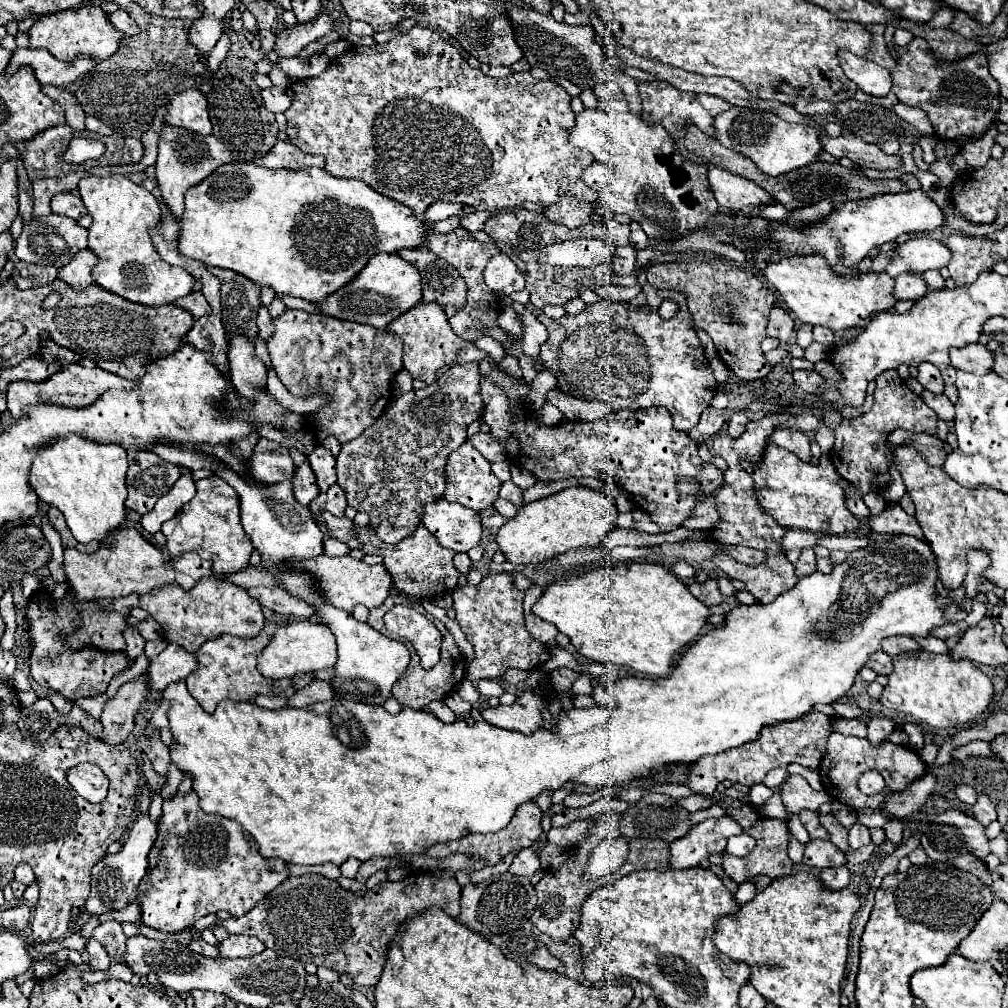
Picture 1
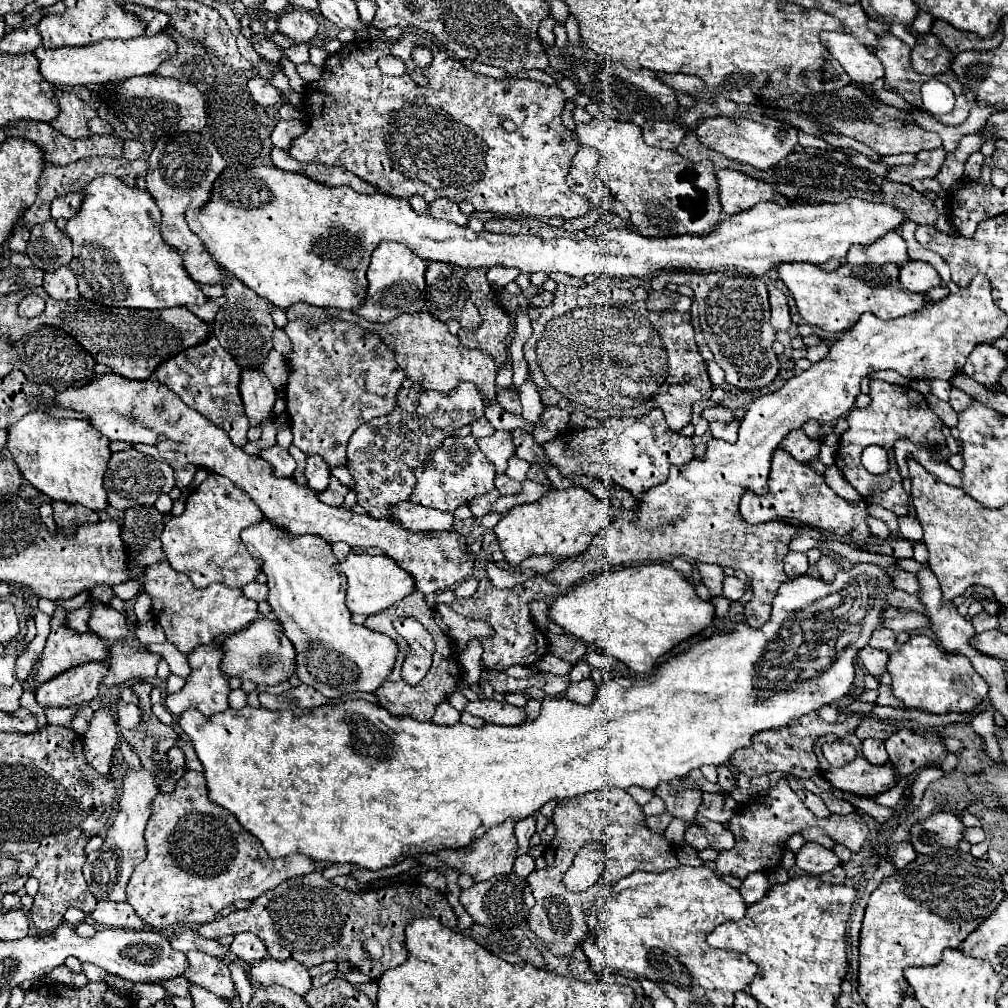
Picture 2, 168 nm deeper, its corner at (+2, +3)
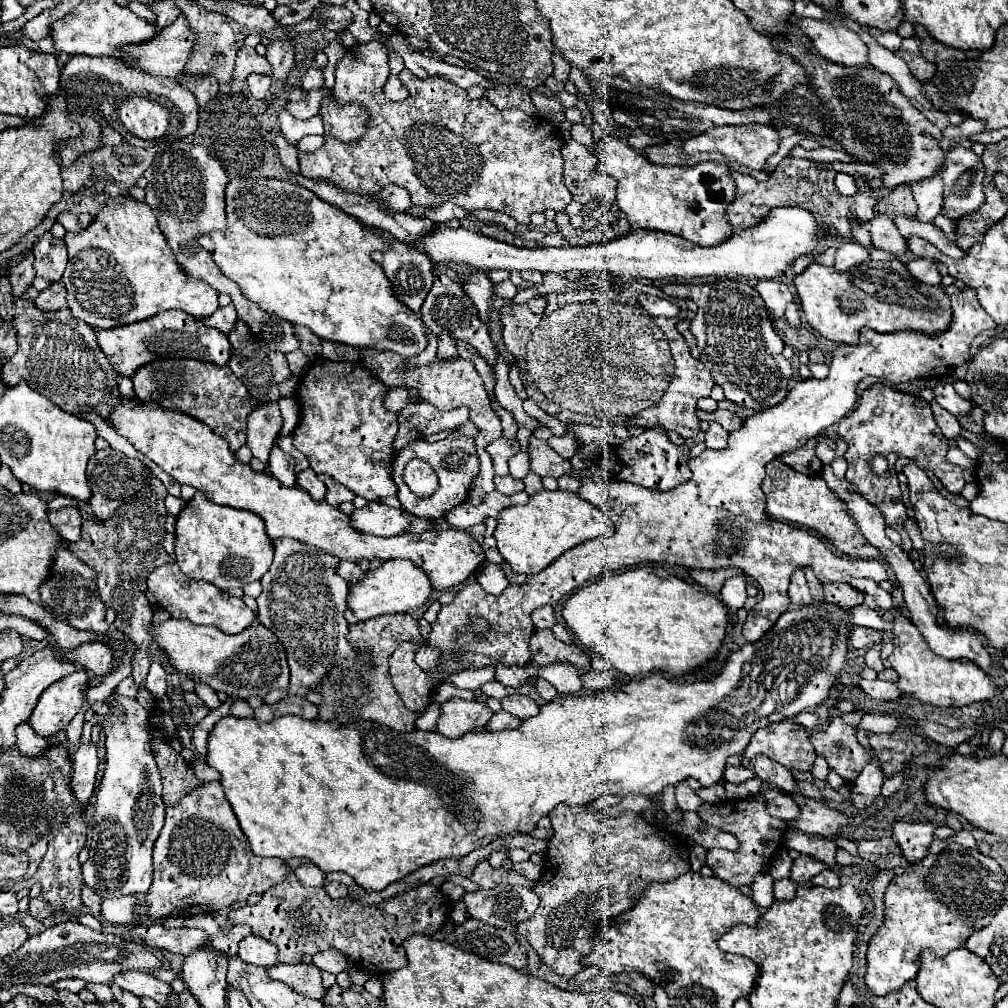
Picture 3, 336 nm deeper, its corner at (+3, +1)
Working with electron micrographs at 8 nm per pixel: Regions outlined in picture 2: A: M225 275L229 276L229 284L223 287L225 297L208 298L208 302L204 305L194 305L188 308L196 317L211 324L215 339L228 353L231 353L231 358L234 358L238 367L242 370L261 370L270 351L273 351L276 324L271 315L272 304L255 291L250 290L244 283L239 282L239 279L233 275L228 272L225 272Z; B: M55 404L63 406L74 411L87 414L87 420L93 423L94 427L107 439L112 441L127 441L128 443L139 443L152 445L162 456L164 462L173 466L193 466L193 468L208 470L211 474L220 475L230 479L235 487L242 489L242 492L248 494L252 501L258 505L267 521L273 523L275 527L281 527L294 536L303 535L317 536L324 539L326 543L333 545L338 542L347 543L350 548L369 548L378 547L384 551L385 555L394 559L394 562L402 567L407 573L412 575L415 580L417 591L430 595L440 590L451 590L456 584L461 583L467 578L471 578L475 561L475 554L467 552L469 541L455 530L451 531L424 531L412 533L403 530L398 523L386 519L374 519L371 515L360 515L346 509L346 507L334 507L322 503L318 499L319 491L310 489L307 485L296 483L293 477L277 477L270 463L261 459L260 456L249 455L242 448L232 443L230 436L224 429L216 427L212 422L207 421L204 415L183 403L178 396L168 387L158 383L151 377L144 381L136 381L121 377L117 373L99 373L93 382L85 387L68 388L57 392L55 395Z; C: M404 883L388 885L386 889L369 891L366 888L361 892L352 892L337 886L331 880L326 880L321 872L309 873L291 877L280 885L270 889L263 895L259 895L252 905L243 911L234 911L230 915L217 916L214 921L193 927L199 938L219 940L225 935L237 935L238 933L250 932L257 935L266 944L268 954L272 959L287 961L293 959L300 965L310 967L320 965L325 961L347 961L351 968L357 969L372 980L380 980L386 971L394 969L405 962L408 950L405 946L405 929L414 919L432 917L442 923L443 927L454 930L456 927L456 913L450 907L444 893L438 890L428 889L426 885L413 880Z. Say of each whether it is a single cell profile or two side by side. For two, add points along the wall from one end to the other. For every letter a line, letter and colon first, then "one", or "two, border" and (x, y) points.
A: two, border (225, 297), (225, 302), (217, 311), (216, 318), (210, 323)
B: one
C: one

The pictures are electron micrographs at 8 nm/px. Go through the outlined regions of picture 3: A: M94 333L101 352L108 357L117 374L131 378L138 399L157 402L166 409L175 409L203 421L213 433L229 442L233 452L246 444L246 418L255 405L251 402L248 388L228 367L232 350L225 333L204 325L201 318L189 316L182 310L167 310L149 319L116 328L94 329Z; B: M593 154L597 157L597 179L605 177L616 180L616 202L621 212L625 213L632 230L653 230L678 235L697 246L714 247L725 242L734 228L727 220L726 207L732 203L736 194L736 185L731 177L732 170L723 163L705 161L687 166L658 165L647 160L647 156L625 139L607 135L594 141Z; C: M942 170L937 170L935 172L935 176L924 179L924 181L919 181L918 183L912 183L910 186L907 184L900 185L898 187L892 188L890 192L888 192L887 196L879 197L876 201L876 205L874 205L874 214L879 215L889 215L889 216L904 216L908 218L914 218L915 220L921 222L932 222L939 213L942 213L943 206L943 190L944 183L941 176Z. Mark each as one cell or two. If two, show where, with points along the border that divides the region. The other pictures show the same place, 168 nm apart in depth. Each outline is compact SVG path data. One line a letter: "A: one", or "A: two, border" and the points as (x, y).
A: two, border (227, 364), (217, 364), (212, 361), (187, 357), (162, 358), (143, 364), (129, 377)
B: one
C: two, border (910, 185), (917, 206), (914, 218)

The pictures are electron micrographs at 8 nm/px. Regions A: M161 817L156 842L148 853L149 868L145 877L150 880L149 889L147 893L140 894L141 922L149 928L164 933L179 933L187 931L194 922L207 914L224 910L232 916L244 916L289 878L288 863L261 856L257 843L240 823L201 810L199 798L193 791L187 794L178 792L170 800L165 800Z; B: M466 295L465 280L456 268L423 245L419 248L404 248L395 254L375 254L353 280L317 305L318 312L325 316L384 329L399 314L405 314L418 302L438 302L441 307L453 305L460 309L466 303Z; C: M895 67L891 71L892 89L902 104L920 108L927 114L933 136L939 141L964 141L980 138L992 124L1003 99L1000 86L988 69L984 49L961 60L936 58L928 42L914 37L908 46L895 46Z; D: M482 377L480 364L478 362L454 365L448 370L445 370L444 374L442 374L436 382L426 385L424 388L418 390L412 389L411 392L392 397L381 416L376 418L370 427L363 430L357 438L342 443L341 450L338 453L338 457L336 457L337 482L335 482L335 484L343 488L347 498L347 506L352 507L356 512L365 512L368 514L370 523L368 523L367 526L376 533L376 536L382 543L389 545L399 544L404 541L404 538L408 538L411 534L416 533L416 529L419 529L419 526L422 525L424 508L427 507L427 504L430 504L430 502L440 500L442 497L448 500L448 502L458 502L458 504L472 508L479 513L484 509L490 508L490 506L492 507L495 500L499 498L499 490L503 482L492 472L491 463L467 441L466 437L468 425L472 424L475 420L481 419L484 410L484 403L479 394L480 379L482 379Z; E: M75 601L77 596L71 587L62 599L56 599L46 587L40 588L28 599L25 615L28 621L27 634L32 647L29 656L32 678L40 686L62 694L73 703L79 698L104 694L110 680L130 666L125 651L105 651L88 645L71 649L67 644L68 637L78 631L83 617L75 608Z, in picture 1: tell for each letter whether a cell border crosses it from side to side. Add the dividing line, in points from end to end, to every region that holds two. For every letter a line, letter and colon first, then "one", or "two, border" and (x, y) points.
A: one
B: two, border (397, 252), (417, 269), (420, 277), (421, 300)
C: one
D: two, border (467, 441), (460, 444), (447, 457), (445, 464), (446, 485), (443, 496)
E: one

